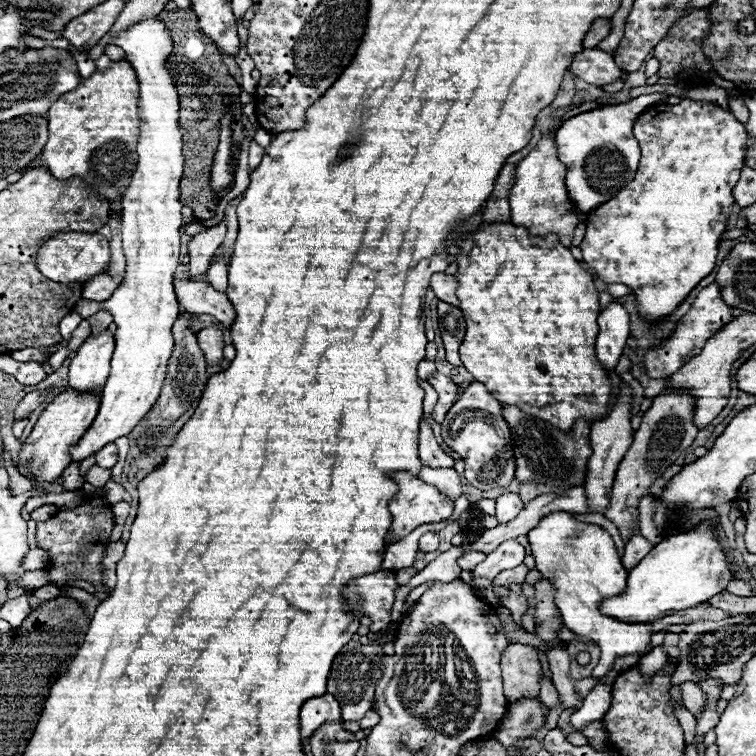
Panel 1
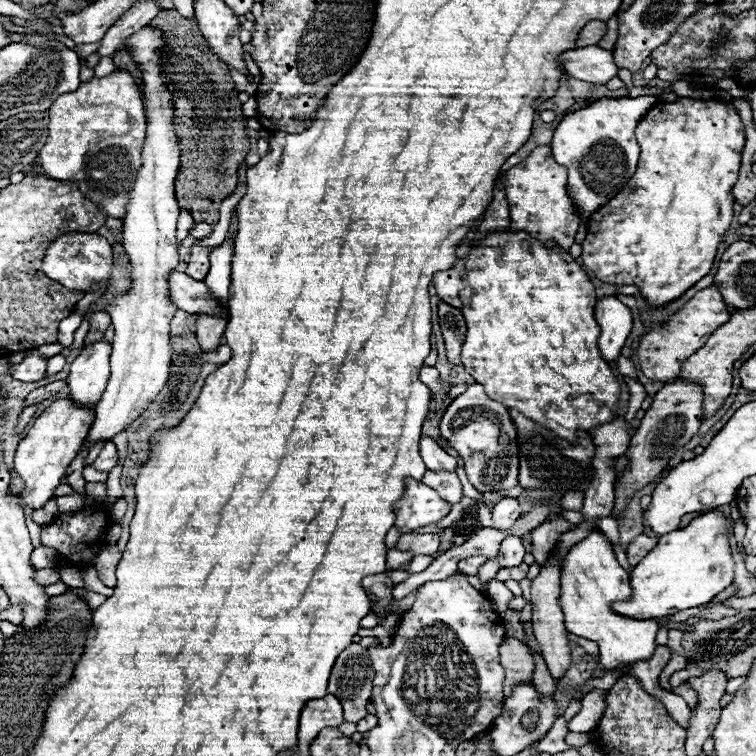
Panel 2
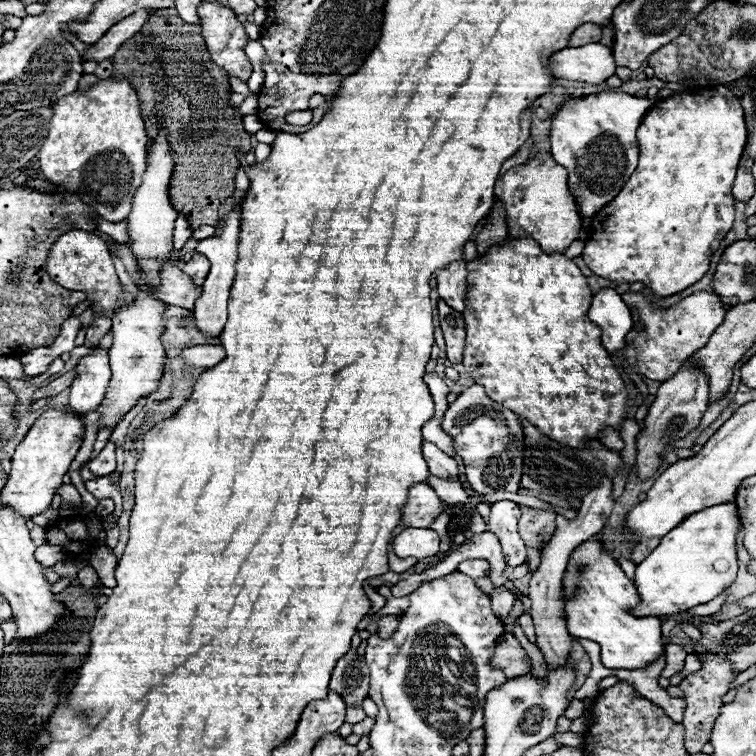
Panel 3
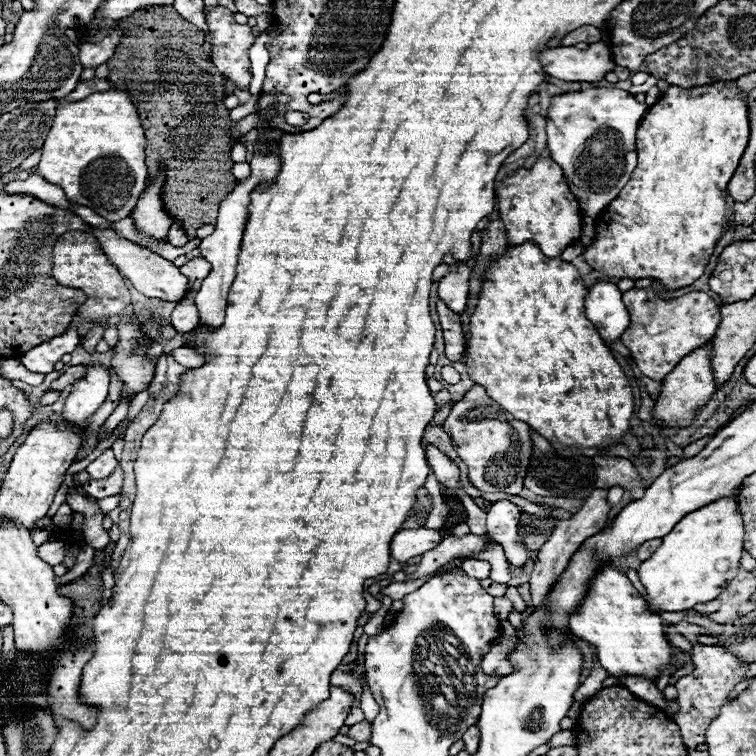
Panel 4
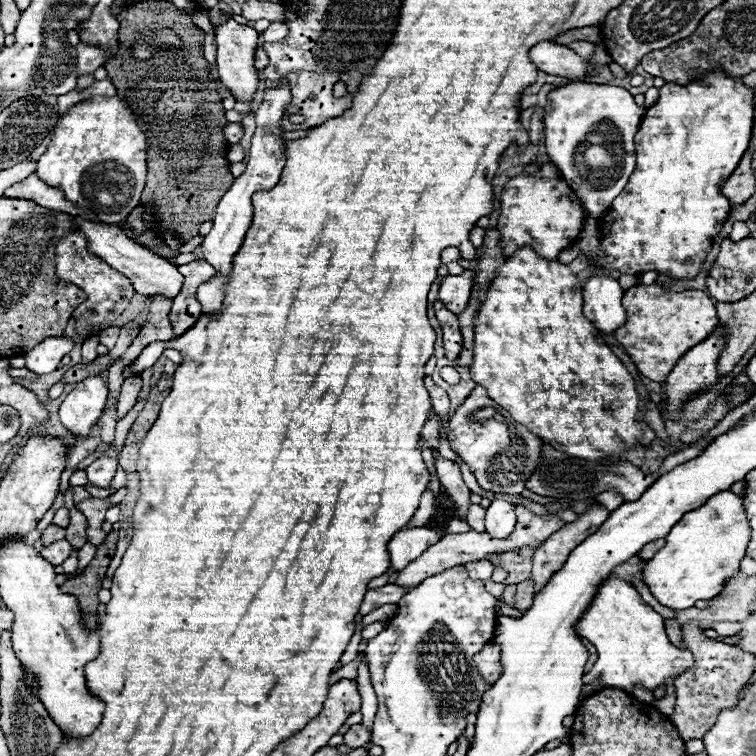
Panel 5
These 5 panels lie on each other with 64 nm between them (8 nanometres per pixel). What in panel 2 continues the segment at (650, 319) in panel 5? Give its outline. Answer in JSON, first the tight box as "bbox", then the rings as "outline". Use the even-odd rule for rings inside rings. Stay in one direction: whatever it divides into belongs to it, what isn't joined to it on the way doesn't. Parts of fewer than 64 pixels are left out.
{"bbox":[638,286,730,380],"outline":[[[708,286],[700,292],[696,292],[696,296],[678,312],[672,316],[670,322],[666,322],[664,326],[654,326],[650,334],[646,334],[640,342],[638,348],[638,360],[640,360],[640,370],[654,380],[674,380],[680,372],[680,366],[684,364],[684,360],[688,360],[688,356],[692,356],[696,350],[700,350],[706,344],[706,338],[720,328],[722,324],[726,324],[730,320],[730,310],[722,300],[720,290],[716,290],[714,286]]]}

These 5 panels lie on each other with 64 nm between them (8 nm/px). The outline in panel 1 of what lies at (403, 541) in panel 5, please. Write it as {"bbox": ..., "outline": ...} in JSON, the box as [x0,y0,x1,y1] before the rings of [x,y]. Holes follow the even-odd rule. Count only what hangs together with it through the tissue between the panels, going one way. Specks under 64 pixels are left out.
{"bbox":[420,532,438,552],"outline":[[[426,532],[426,534],[422,534],[422,538],[420,538],[420,550],[422,552],[434,552],[436,548],[438,548],[438,534],[436,532]]]}

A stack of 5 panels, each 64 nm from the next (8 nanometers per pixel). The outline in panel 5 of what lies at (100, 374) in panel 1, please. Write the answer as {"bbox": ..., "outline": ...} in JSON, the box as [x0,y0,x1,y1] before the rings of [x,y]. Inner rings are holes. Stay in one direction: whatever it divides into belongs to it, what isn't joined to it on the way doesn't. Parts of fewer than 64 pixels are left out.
{"bbox":[60,376,108,436],"outline":[[[90,376],[76,384],[60,406],[60,420],[74,436],[88,436],[106,404],[108,386],[102,376]]]}

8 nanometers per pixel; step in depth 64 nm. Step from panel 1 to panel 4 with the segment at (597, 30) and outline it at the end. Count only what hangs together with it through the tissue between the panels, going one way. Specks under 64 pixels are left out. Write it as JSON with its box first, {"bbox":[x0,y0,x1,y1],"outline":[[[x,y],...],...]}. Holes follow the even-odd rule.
{"bbox":[562,26,600,46],"outline":[[[580,26],[580,28],[572,30],[572,32],[562,40],[562,44],[564,44],[564,46],[574,46],[574,44],[578,44],[578,42],[588,42],[588,44],[592,44],[592,42],[598,42],[598,40],[600,40],[600,28],[596,28],[596,26]]]}

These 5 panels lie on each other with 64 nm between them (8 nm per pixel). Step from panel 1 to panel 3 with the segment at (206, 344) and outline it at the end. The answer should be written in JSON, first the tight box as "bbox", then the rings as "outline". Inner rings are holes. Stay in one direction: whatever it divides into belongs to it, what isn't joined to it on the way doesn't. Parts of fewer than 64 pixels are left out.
{"bbox":[194,206,240,338],"outline":[[[234,206],[234,210],[226,216],[226,224],[222,230],[222,236],[218,238],[206,238],[200,240],[196,246],[196,252],[200,250],[210,262],[210,274],[206,276],[202,284],[202,296],[196,300],[194,308],[194,318],[196,318],[196,328],[206,336],[206,338],[218,338],[220,332],[224,330],[226,324],[226,304],[228,304],[228,292],[234,280],[234,264],[236,264],[236,248],[238,248],[238,232],[240,232],[240,206]]]}

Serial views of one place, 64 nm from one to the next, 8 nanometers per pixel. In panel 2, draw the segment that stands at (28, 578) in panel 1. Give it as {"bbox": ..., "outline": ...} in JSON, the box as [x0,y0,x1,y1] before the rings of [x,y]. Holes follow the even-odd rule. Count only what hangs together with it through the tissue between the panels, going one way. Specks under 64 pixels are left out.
{"bbox":[34,568,60,586],"outline":[[[44,568],[36,571],[34,580],[43,586],[48,586],[58,582],[60,574],[54,568]]]}

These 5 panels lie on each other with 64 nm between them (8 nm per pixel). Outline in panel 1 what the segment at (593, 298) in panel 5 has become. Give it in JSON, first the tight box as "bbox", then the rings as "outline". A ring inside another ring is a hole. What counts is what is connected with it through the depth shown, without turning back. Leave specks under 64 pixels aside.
{"bbox":[596,302,630,372],"outline":[[[612,302],[606,310],[600,312],[598,324],[600,332],[596,338],[596,356],[606,372],[614,372],[630,336],[628,312],[622,304]]]}

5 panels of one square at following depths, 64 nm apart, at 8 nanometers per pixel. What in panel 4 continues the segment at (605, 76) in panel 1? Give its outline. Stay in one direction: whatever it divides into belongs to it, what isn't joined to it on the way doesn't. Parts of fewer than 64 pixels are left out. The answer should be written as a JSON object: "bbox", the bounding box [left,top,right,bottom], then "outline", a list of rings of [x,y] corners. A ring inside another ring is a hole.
{"bbox":[540,42,616,82],"outline":[[[594,42],[586,50],[574,46],[542,50],[540,64],[546,74],[566,82],[600,82],[616,66],[610,46],[604,42]]]}

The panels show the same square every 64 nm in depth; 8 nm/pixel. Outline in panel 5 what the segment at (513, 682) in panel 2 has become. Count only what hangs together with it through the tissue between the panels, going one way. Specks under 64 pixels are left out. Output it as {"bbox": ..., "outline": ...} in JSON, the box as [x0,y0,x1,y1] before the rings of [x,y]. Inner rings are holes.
{"bbox":[474,644,502,684],"outline":[[[488,644],[482,652],[478,652],[474,656],[474,662],[476,662],[478,672],[484,676],[484,680],[490,680],[494,684],[498,680],[500,672],[502,672],[500,646],[498,644]]]}

